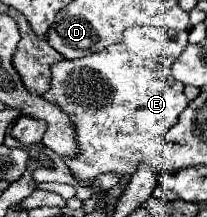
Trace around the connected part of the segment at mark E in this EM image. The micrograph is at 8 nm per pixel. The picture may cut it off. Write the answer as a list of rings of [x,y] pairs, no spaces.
[[[133,26],[123,32],[123,40],[119,44],[107,46],[105,50],[79,60],[61,60],[51,66],[51,88],[49,92],[45,92],[45,98],[61,106],[61,110],[69,114],[71,122],[77,128],[77,142],[81,146],[81,152],[75,160],[67,160],[65,164],[73,170],[79,182],[95,180],[105,172],[119,172],[123,176],[129,176],[137,170],[141,160],[149,166],[149,162],[159,156],[165,142],[165,130],[177,122],[179,114],[189,104],[184,94],[186,84],[177,82],[171,76],[173,62],[189,44],[187,38],[189,30],[175,32],[173,36],[163,28]]]

